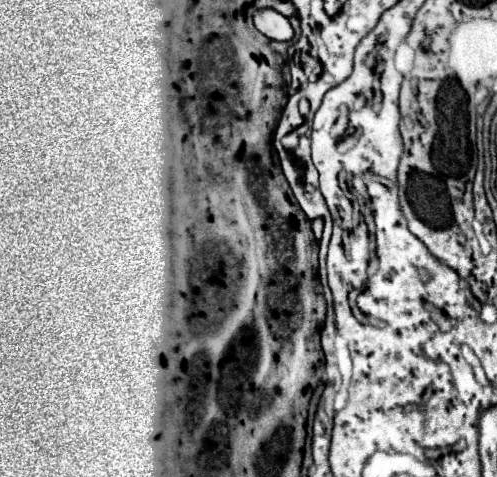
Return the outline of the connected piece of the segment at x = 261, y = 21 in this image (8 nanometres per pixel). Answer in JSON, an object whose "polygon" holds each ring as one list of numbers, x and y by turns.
{"polygon":[[271,8,257,10,253,16,253,22,255,22,255,28,261,34,265,34,269,40,289,42,293,38,293,28,291,28,289,20]]}

